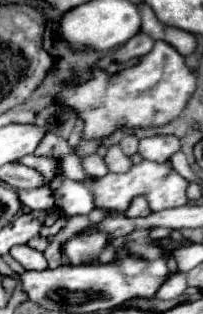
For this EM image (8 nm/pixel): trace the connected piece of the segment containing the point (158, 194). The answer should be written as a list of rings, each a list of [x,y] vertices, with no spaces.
[[[143,160],[141,164],[135,164],[129,172],[125,174],[113,174],[109,172],[107,176],[103,178],[97,178],[95,182],[85,182],[87,188],[93,192],[95,196],[95,206],[101,206],[101,208],[111,208],[111,210],[119,210],[119,212],[125,212],[131,198],[143,194],[147,200],[149,200],[149,206],[151,210],[167,210],[167,208],[177,208],[177,206],[185,206],[187,204],[187,180],[181,178],[173,166],[167,162],[167,164],[157,164],[157,162],[149,162],[149,160]]]

